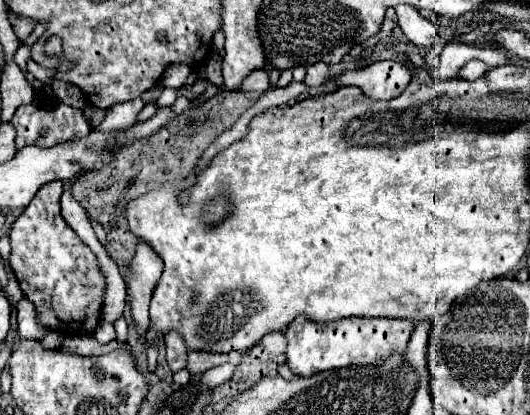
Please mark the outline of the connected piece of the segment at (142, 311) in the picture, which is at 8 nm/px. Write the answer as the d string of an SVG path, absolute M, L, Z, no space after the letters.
M140 242L136 246L136 254L126 268L124 280L130 294L130 314L134 318L134 326L138 334L148 332L148 304L152 292L162 276L162 260L148 248L148 244Z

